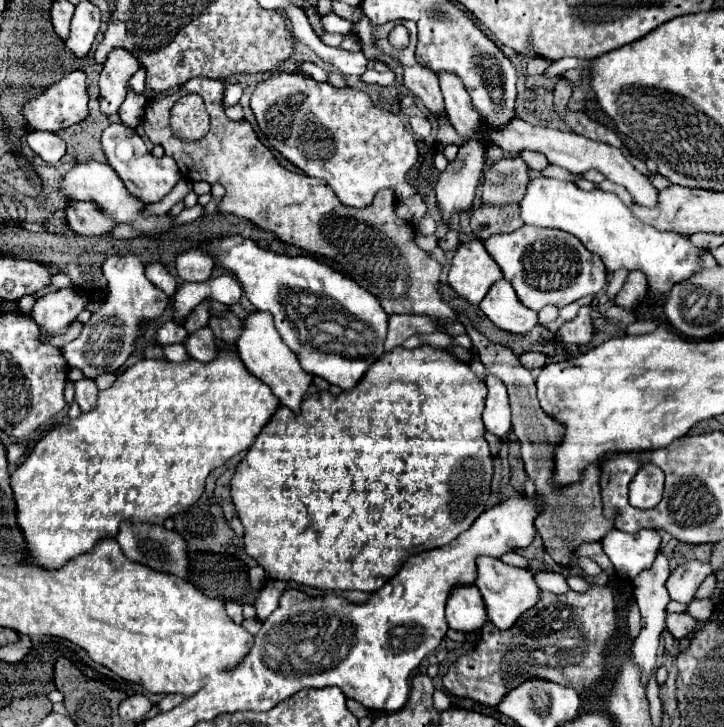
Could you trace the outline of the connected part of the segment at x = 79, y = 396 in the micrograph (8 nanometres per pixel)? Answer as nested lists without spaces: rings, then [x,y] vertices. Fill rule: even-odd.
[[[82,378],[82,380],[74,382],[74,390],[76,390],[74,400],[78,402],[78,406],[80,406],[82,412],[88,412],[88,410],[92,410],[96,406],[98,388],[96,388],[96,382],[94,380]]]

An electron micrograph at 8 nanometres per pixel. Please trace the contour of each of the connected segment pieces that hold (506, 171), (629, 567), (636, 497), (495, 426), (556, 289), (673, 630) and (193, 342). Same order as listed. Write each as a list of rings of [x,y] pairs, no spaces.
[[[520,156],[500,160],[484,172],[482,200],[486,204],[520,202],[524,198],[528,182],[530,168]]]
[[[612,530],[602,540],[602,548],[618,576],[632,580],[652,566],[660,548],[660,534],[656,530],[640,530],[636,534]]]
[[[644,464],[629,486],[629,503],[640,510],[658,506],[664,492],[664,472],[654,464]]]
[[[492,374],[486,376],[486,386],[488,386],[488,396],[486,396],[486,408],[482,414],[482,422],[488,432],[502,438],[512,428],[506,386],[500,378],[496,378]]]
[[[522,226],[516,232],[488,238],[484,246],[500,266],[504,280],[516,290],[518,300],[534,312],[548,304],[562,308],[582,296],[596,296],[606,284],[608,272],[600,256],[588,252],[578,238],[562,230]]]
[[[668,614],[666,618],[666,628],[676,640],[690,636],[696,630],[696,626],[698,626],[698,620],[692,618],[690,614]]]
[[[208,326],[200,328],[198,332],[192,332],[184,340],[184,346],[190,352],[190,356],[194,356],[200,362],[212,362],[212,358],[216,358],[216,354],[218,354],[216,338]]]

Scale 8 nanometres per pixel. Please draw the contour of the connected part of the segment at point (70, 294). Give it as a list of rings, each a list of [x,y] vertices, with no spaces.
[[[76,288],[54,290],[36,300],[30,316],[48,334],[64,334],[72,320],[84,310],[86,302],[86,294]]]

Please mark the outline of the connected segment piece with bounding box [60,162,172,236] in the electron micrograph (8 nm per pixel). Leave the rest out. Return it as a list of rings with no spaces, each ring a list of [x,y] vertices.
[[[86,162],[86,164],[76,164],[72,170],[68,170],[62,178],[60,178],[60,192],[64,194],[66,200],[81,200],[96,202],[100,210],[104,210],[104,214],[114,216],[116,220],[120,220],[122,224],[134,224],[136,228],[140,228],[146,236],[150,234],[162,234],[166,230],[172,228],[172,218],[168,214],[164,216],[152,216],[152,218],[144,218],[142,216],[142,208],[144,204],[140,204],[140,200],[136,200],[134,196],[128,194],[128,190],[124,188],[124,184],[120,182],[118,174],[112,170],[110,164],[104,162]]]

